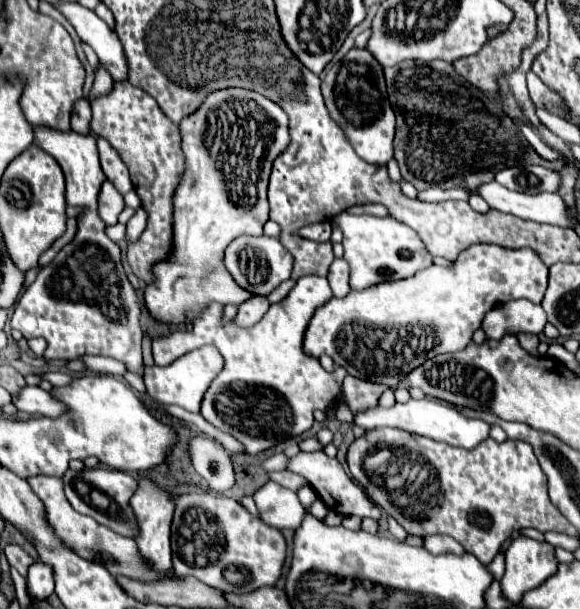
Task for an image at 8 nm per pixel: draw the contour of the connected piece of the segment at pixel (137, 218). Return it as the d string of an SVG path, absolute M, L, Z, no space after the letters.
M138 208L136 214L126 224L126 242L128 244L134 242L140 236L140 232L144 230L144 226L146 226L146 212L142 208Z

